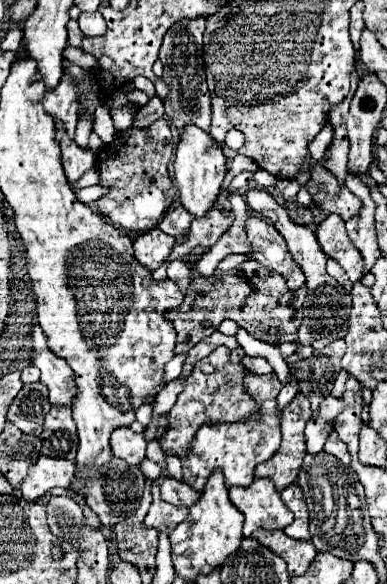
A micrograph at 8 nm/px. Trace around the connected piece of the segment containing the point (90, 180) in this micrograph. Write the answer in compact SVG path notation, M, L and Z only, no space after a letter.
M90 168L82 178L78 178L78 182L70 182L76 188L84 188L84 186L94 186L98 182L98 170Z

